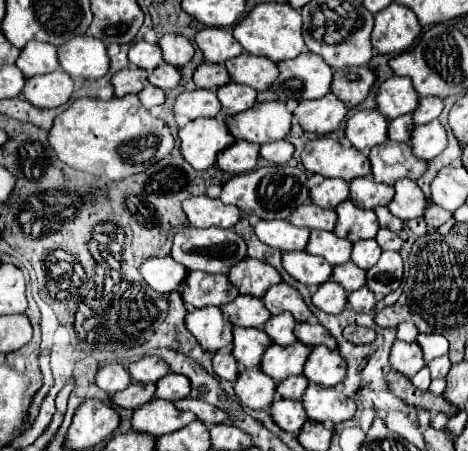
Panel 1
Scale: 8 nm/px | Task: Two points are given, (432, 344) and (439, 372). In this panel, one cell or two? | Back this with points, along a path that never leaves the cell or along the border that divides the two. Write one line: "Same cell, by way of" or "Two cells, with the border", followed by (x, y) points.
Two cells, with the border (426, 363), (429, 363), (431, 360), (433, 360), (433, 358), (438, 358), (439, 356), (448, 353)

